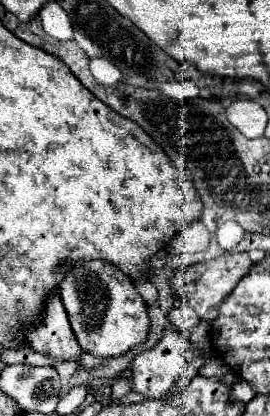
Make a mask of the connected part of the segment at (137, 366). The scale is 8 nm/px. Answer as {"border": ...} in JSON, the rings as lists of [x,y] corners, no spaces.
{"border":[[[168,330],[162,340],[152,348],[152,350],[146,350],[142,352],[134,362],[132,362],[132,390],[144,394],[146,398],[150,400],[158,400],[158,398],[164,398],[170,388],[174,386],[174,382],[184,374],[184,368],[186,364],[196,356],[196,352],[190,348],[188,340],[180,334],[180,332],[172,332]]]}

